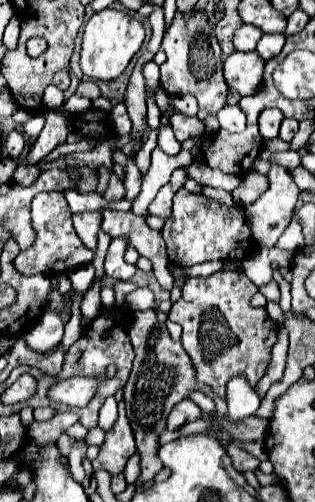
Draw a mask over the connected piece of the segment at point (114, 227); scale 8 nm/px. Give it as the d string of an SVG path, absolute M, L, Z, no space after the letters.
M102 210L102 230L112 238L126 238L128 244L140 252L140 256L148 258L154 264L154 276L158 278L162 288L172 290L174 278L166 268L166 242L162 234L152 230L142 216L136 216L131 211Z

